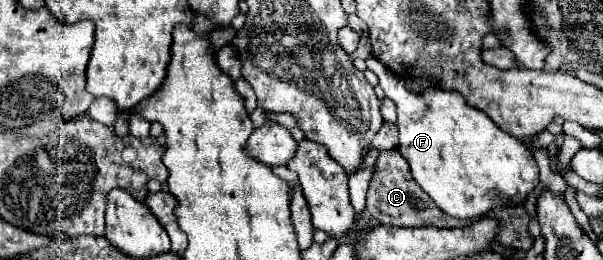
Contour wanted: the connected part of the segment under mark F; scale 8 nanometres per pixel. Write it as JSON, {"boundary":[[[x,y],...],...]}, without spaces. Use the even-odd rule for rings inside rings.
{"boundary":[[[367,58],[367,68],[379,76],[379,86],[385,96],[391,98],[397,106],[397,128],[399,128],[399,152],[407,158],[415,182],[435,200],[435,204],[453,218],[475,218],[485,214],[495,206],[515,206],[521,204],[527,194],[539,184],[539,166],[525,146],[523,140],[503,132],[485,112],[469,106],[463,96],[455,90],[427,88],[421,94],[413,94],[403,86],[403,76],[383,68],[375,58]]]}

